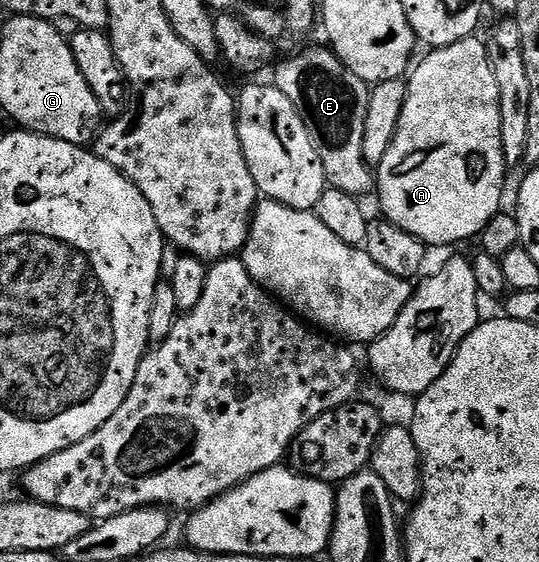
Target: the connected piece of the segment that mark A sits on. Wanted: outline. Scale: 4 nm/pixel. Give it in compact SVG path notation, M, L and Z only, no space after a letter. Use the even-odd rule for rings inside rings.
M473 35L462 39L458 43L450 43L450 47L433 49L425 52L425 57L415 62L406 84L406 103L402 103L402 115L398 119L398 131L394 131L394 139L381 159L374 173L374 193L380 196L380 209L383 220L402 227L402 231L410 231L418 240L429 247L435 245L456 245L459 241L468 241L479 238L481 231L494 219L496 213L501 212L500 200L504 197L504 169L506 162L502 151L502 111L498 99L498 83L494 74L490 72L490 59L486 59L486 47L479 36Z

